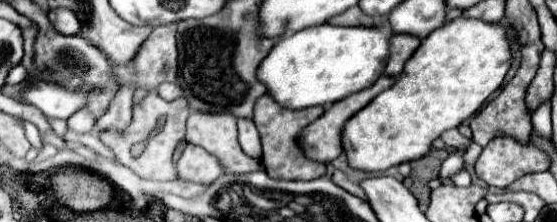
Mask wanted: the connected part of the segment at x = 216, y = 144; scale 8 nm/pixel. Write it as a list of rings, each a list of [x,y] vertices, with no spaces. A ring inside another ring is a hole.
[[[194,111],[188,119],[186,141],[216,155],[226,167],[226,173],[250,173],[260,169],[260,161],[242,151],[238,143],[236,117],[230,113]]]

